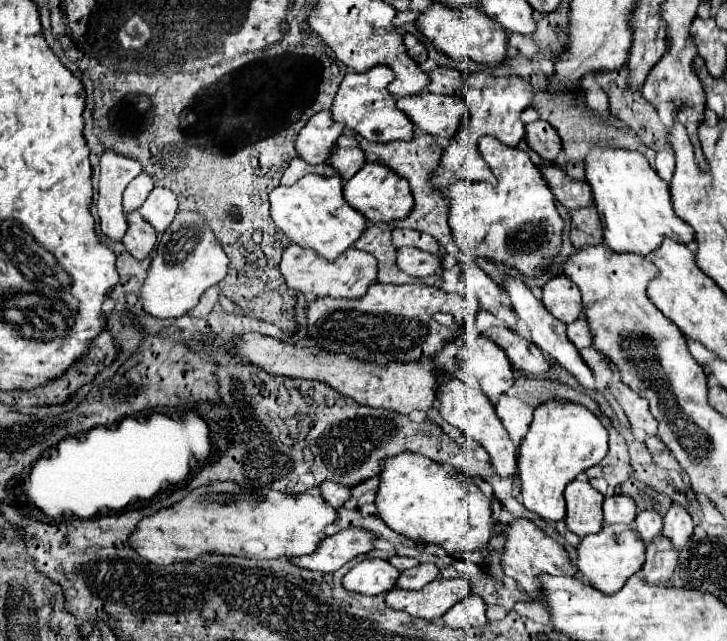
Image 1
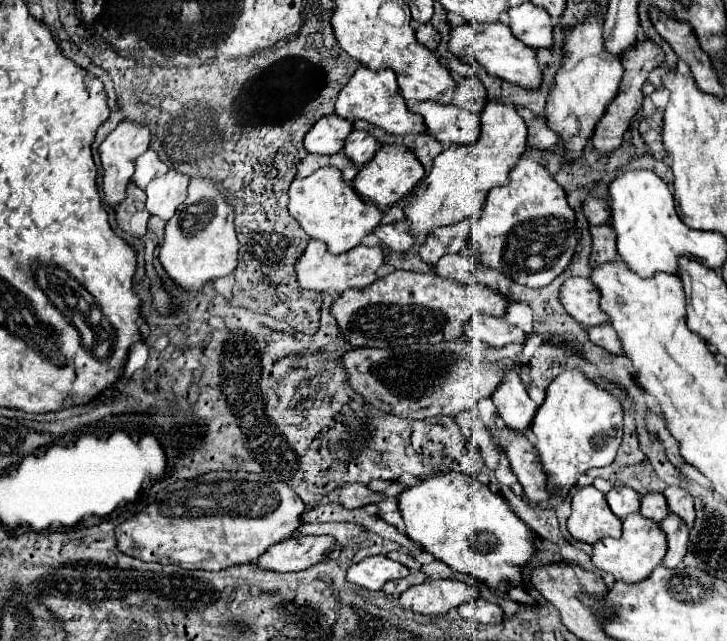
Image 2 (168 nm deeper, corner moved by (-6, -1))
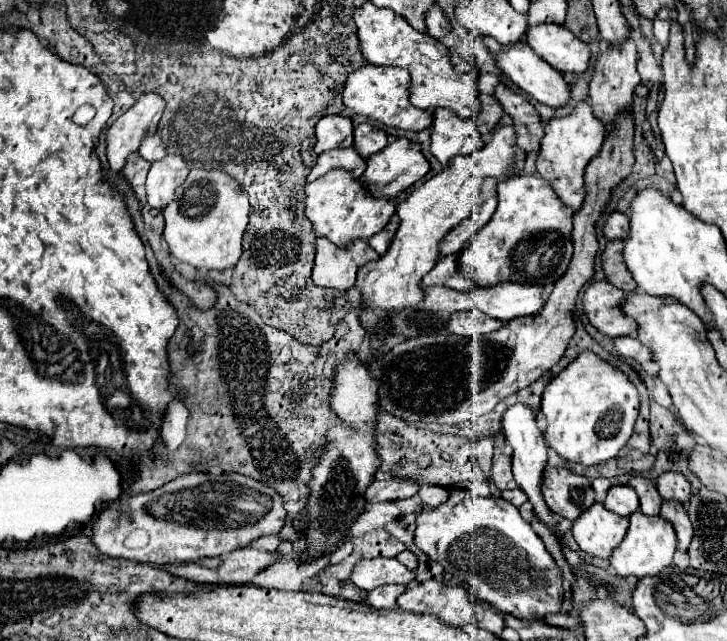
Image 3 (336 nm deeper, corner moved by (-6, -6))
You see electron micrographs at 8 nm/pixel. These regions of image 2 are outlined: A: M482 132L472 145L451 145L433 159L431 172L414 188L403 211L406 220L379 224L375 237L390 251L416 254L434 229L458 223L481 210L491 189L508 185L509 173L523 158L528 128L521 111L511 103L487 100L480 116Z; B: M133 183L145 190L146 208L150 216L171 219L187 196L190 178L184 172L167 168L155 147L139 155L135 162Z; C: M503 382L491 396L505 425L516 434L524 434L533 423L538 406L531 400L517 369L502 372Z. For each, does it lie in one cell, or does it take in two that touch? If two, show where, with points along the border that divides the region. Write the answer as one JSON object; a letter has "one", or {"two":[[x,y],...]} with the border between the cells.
{"A":{"two":[[406,220],[407,231],[413,241],[409,252]]},"B":{"two":[[168,170],[157,175],[145,189]]},"C":"one"}

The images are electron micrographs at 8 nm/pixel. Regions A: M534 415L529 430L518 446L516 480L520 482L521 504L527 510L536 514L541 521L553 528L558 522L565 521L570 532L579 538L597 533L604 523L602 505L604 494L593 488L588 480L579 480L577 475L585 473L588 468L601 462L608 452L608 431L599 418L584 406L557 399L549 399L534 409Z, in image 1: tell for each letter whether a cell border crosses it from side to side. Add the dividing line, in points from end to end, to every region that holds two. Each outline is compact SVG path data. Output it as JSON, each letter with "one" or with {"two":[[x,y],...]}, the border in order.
{"A":{"two":[[576,477],[563,491],[565,501],[564,520]]}}

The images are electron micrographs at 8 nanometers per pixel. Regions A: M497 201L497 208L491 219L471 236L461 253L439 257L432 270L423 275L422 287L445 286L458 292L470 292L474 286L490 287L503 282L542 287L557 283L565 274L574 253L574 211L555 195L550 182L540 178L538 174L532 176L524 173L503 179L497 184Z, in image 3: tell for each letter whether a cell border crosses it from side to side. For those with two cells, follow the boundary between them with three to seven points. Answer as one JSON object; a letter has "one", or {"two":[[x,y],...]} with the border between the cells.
{"A":{"two":[[458,255],[458,269],[475,285]]}}

